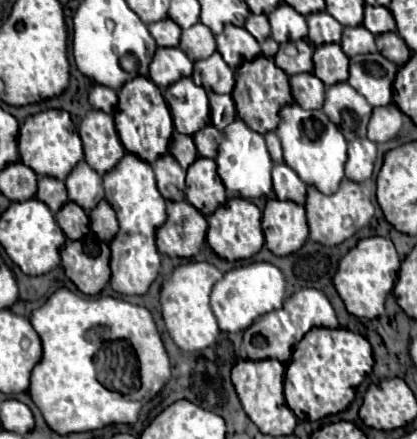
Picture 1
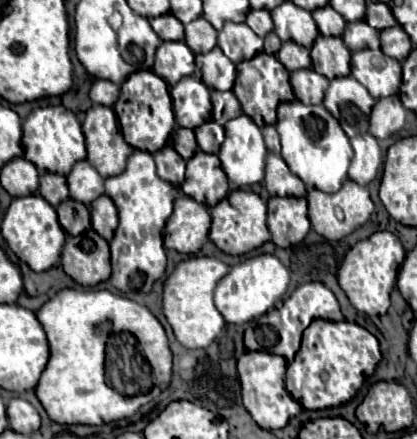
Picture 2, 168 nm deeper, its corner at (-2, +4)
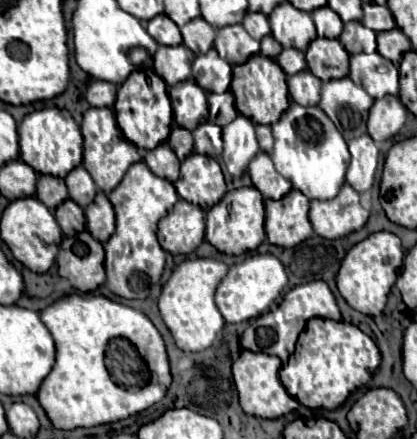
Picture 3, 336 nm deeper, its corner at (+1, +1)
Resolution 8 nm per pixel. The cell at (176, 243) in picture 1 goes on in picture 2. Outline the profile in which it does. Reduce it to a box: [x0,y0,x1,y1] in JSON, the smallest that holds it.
[163,196,211,254]

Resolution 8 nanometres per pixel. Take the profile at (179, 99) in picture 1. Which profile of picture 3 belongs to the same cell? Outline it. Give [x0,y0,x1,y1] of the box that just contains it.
[168,81,208,131]

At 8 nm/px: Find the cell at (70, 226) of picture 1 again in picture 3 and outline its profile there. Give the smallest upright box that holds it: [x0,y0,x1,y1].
[56,199,86,235]

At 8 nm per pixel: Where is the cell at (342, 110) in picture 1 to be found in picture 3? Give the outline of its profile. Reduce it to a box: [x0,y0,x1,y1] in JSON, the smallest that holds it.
[318,77,374,141]

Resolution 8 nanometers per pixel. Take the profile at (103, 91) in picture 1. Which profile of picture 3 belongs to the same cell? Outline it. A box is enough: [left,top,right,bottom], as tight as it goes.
[86,79,118,107]

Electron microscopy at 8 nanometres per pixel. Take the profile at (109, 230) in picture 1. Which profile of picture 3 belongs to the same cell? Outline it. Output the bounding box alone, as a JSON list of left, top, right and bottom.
[86,191,114,243]

